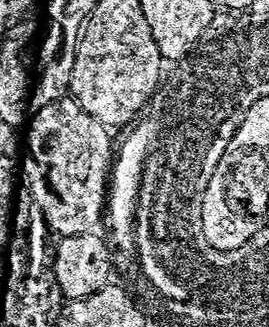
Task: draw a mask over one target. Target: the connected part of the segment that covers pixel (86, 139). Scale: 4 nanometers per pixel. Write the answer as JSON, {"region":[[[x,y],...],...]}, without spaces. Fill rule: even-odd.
{"region":[[[65,95],[59,101],[54,103],[46,103],[46,107],[42,107],[38,112],[31,114],[30,120],[27,122],[28,130],[22,133],[22,177],[26,182],[26,188],[32,194],[32,201],[39,207],[44,216],[44,223],[48,226],[53,234],[60,237],[69,237],[75,233],[87,233],[97,228],[96,224],[101,224],[102,214],[106,209],[106,186],[110,181],[110,166],[114,161],[114,145],[112,149],[112,137],[109,126],[103,125],[98,119],[94,119],[94,115],[90,115],[77,101],[73,101],[71,96]]]}

